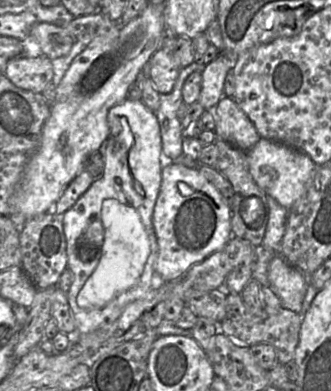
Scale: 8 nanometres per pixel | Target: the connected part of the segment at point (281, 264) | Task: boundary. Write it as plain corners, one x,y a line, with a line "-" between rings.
276,255
269,263
268,281
283,308
296,313
302,311
310,276
305,276
299,269
289,265
281,255

